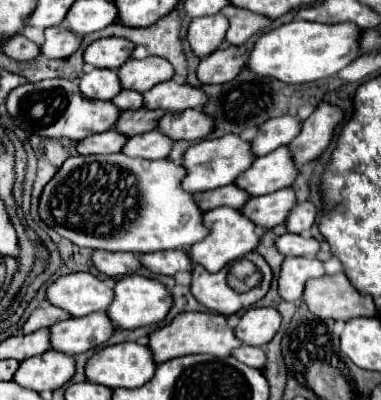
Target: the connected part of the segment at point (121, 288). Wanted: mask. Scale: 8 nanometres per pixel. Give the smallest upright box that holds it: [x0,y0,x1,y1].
[107,275,173,329]

